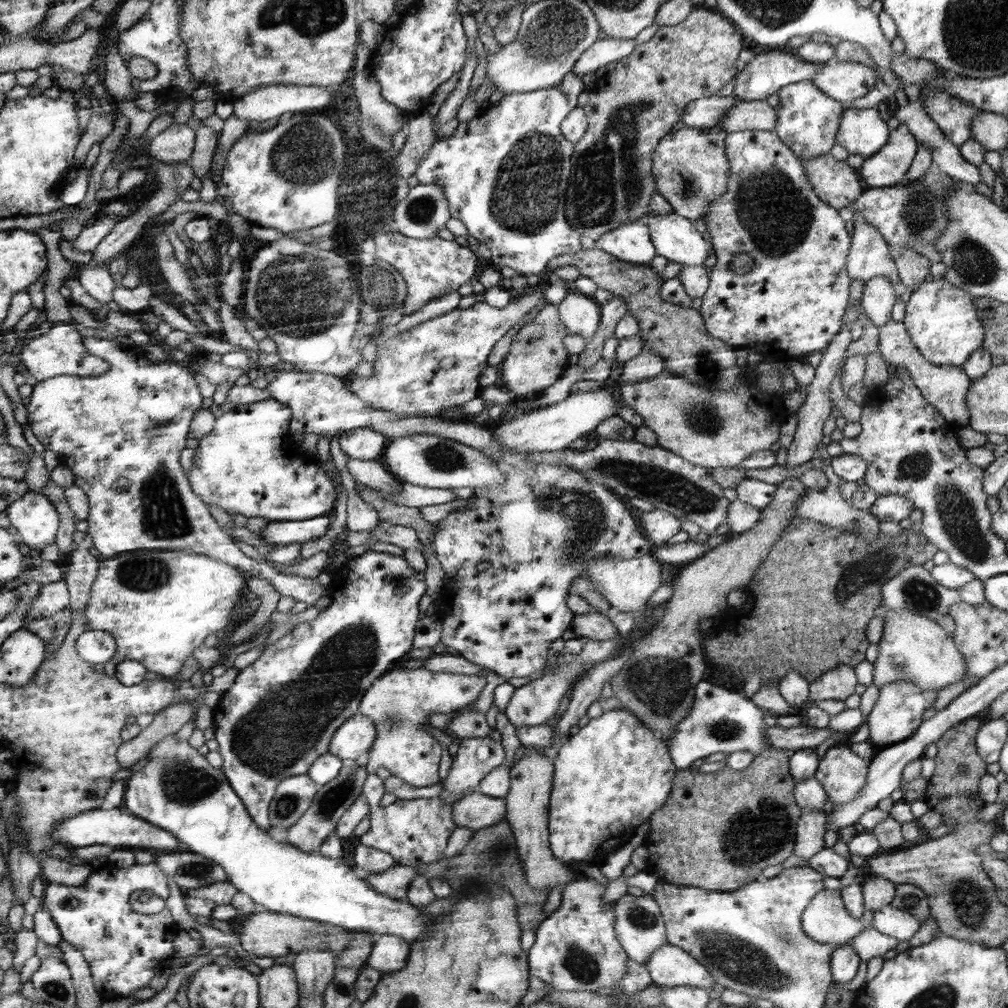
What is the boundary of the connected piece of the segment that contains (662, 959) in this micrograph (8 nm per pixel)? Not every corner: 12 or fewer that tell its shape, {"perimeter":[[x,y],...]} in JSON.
{"perimeter":[[667,942],[645,965],[658,986],[712,988],[708,966]]}

